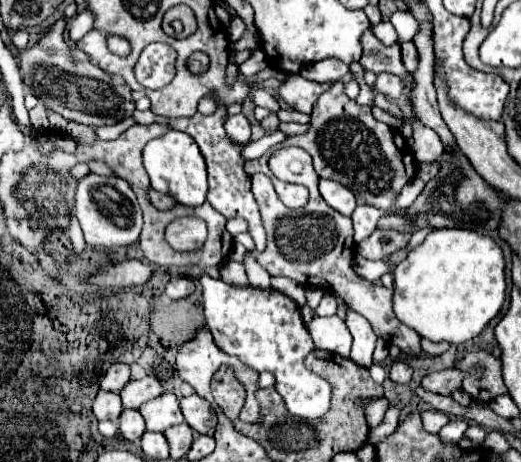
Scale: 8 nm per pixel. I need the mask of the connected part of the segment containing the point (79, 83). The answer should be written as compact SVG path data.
M63 23L51 25L51 29L47 31L47 35L35 47L31 47L27 51L21 51L19 61L21 61L23 83L27 83L33 89L33 93L45 103L47 109L63 115L69 121L85 123L85 125L91 125L91 127L115 125L121 119L127 119L135 111L135 101L133 101L131 89L127 85L113 85L111 83L111 75L105 73L105 71L101 71L99 67L95 67L91 63L73 63L69 59L69 47L63 41Z

